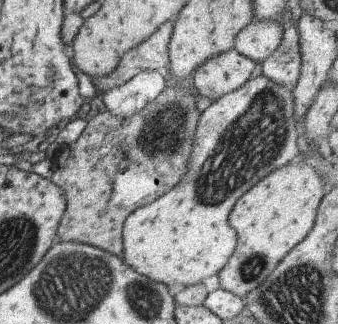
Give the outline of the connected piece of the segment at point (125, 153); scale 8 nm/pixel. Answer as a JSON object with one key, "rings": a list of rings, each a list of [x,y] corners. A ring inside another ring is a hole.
{"rings":[[[179,83],[165,86],[157,97],[146,103],[136,114],[115,117],[105,108],[89,117],[81,134],[70,144],[59,146],[52,154],[52,173],[49,181],[64,191],[66,206],[56,229],[56,239],[98,247],[121,257],[121,225],[138,207],[169,191],[186,172],[188,155],[196,123],[199,95]]]}

